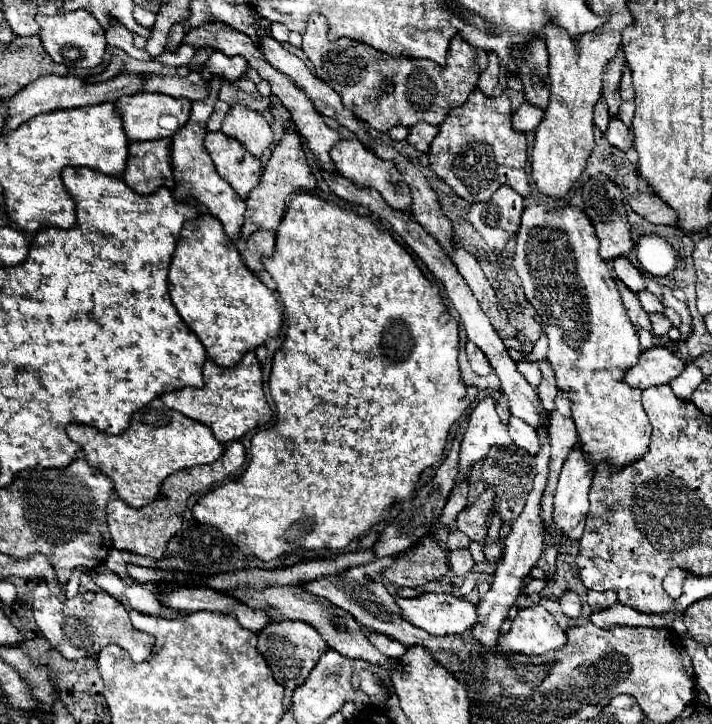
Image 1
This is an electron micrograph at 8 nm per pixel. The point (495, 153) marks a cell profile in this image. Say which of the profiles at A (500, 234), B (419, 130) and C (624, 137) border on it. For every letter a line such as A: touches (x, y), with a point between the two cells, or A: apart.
A: touches (496, 189)
B: touches (433, 139)
C: apart

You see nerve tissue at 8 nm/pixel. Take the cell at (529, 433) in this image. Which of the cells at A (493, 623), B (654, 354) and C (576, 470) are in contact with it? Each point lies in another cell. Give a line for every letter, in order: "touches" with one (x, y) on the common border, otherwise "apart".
A: touches (539, 442)
B: apart
C: apart

